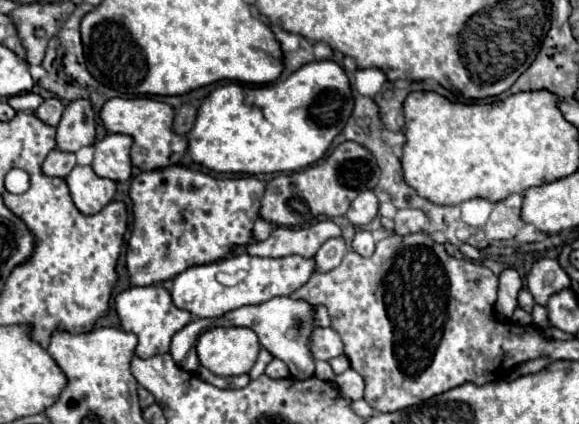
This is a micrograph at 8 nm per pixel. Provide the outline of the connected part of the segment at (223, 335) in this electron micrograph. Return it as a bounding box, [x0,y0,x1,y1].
[196,327,260,377]

